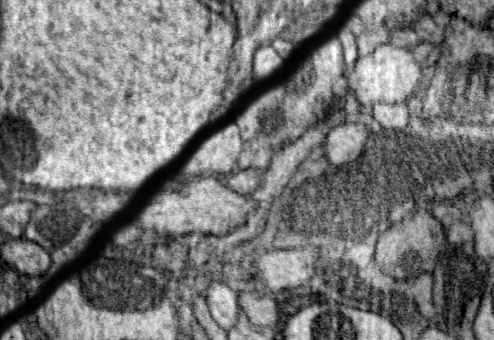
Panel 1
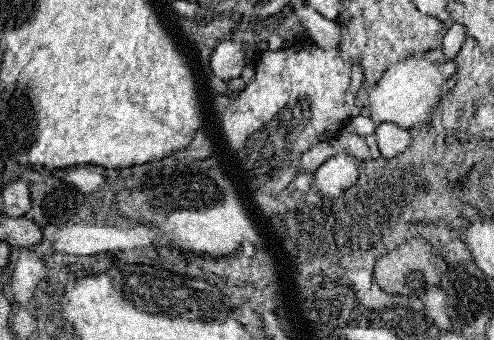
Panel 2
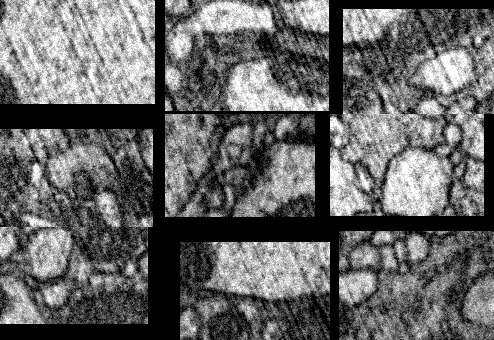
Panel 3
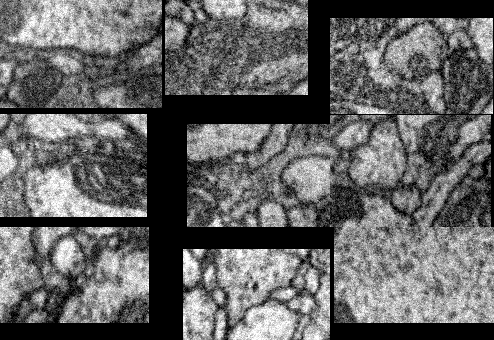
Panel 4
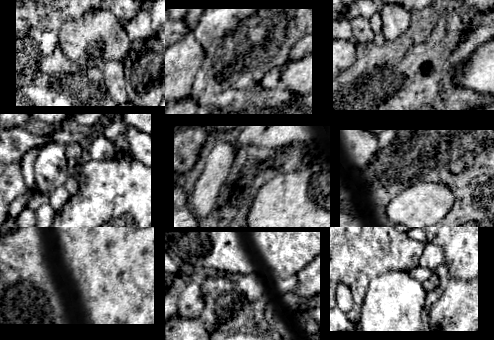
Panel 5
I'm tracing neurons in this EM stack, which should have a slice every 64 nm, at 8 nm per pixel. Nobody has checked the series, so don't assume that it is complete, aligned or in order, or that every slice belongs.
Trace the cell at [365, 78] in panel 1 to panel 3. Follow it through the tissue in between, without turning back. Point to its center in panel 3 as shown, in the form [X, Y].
[418, 185]

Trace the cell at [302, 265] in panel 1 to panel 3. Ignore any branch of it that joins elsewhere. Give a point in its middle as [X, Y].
[446, 73]

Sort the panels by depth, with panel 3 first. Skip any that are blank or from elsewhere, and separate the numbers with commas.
3, 5, 2, 4, 1

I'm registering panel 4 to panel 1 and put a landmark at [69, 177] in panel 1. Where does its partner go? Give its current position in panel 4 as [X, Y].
[51, 38]

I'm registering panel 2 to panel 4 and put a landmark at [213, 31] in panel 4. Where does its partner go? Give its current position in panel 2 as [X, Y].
[384, 166]

